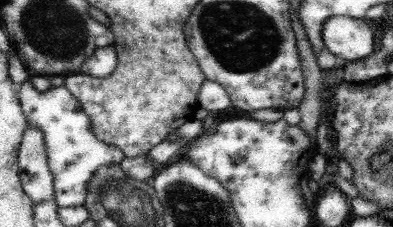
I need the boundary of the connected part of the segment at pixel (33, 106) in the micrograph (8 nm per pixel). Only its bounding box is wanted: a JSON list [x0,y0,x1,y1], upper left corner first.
[16,79,124,207]

